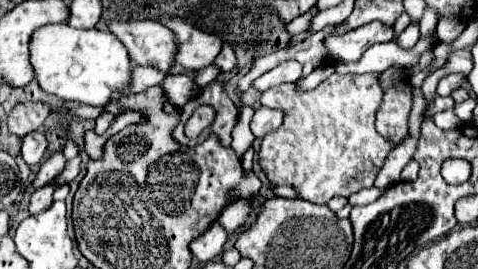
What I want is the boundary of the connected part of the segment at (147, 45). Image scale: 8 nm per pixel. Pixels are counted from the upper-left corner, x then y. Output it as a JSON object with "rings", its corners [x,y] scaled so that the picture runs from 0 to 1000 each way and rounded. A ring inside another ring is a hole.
{"rings":[[[274,74],[232,82],[228,112],[262,164],[282,238],[324,245],[337,268],[354,268],[366,238],[374,156],[349,97],[320,74]]]}

